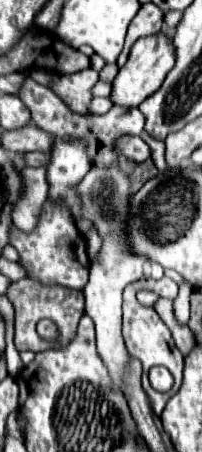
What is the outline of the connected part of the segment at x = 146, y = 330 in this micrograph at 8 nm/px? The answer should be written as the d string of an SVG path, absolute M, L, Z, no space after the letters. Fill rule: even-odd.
M144 277L144 279L140 279L140 281L130 283L130 285L124 289L124 305L122 305L122 313L124 313L122 335L124 335L126 349L128 349L128 353L130 353L132 357L136 357L136 359L142 361L142 365L144 365L142 387L144 387L144 391L146 391L148 397L150 397L152 409L160 415L162 409L166 407L168 399L175 395L178 392L178 389L180 389L180 377L182 377L182 353L176 349L174 339L172 339L172 335L170 335L170 329L164 325L164 321L158 317L158 313L152 311L150 307L140 305L140 303L136 301L136 291L138 291L140 287L144 287L144 289L152 289L152 291L156 291L160 297L174 299L174 295L172 295L172 279L170 279L170 277L162 277L162 279L154 281L154 279L150 279L150 277ZM154 365L164 365L164 367L172 373L174 384L170 391L166 391L166 393L158 393L158 391L152 389L152 385L148 383L148 371L150 371L150 367L154 367Z

